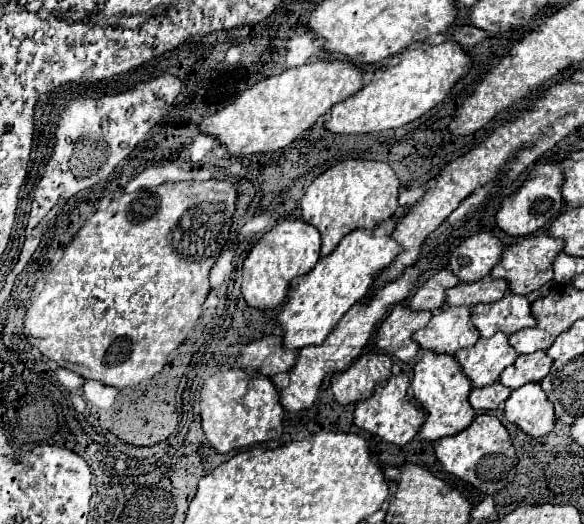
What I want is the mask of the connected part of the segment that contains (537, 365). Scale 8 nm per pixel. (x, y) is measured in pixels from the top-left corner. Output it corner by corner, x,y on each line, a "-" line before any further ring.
537,351
533,355
519,355
513,365
509,365
501,377
499,383
503,383
509,389
519,389
525,383
539,383
551,369
553,359
545,355
545,351

